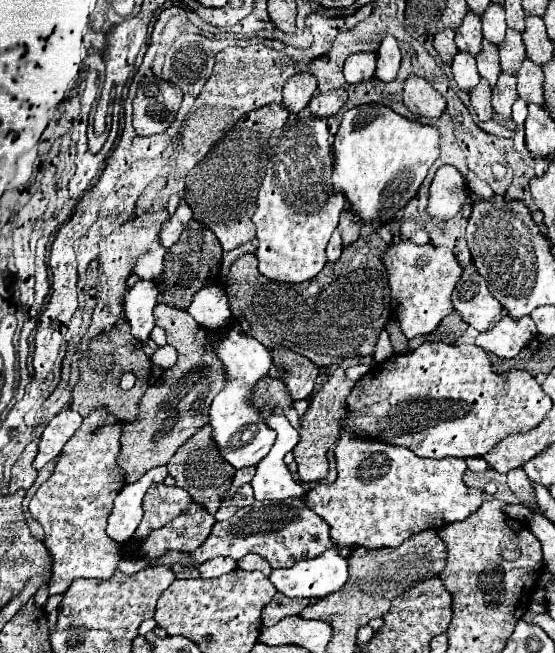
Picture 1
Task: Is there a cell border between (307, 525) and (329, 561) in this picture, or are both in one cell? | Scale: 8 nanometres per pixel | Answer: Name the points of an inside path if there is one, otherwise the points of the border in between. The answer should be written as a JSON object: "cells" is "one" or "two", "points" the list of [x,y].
{"cells":"two","points":[[273,569],[291,568],[296,562],[315,558],[329,549],[336,550],[336,552],[339,552],[347,559]]}

